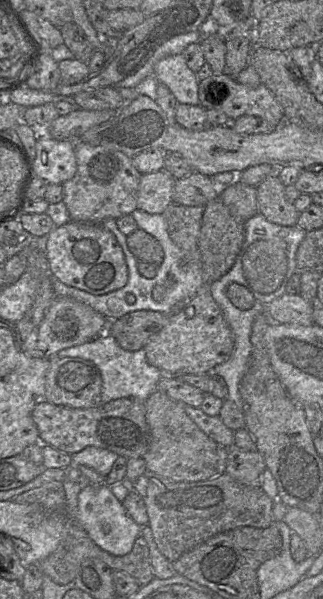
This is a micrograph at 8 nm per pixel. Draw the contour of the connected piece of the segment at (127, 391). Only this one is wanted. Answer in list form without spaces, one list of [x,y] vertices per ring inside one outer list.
[[[102,333],[95,339],[58,352],[58,357],[80,357],[93,362],[100,370],[102,377],[102,404],[119,398],[135,398],[145,401],[157,391],[163,372],[148,363],[144,349],[127,351],[121,348],[110,333]]]

